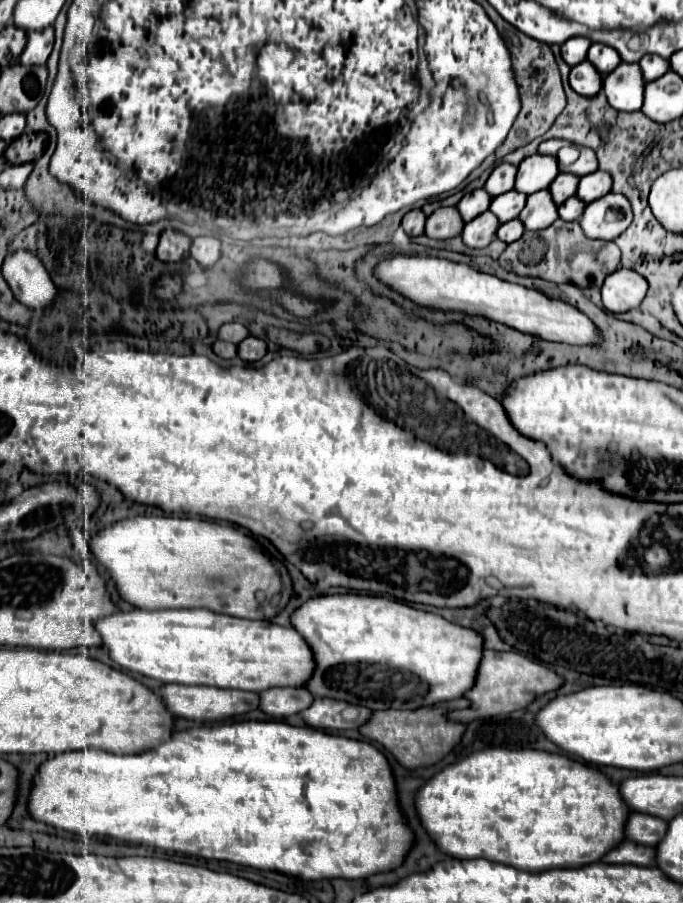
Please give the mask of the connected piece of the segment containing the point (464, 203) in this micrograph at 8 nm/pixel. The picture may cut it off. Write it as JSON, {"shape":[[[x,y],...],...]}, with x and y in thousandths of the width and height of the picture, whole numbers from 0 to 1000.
{"shape":[[[697,209],[685,216],[679,216],[673,220],[673,225],[668,227],[671,236],[676,238],[676,245],[685,247],[691,243],[697,243],[703,236],[709,236],[717,229],[717,216],[709,209]]]}

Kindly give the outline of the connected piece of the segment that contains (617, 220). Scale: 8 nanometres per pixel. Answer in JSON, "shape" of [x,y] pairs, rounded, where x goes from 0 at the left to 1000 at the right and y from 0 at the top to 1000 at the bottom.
{"shape":[[[890,214],[858,227],[849,251],[861,265],[896,267],[925,245],[925,229],[914,216]]]}

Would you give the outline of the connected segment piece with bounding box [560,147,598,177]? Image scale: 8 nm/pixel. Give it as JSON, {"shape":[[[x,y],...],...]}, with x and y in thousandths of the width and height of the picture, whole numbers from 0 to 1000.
{"shape":[[[846,163],[849,165],[849,174],[832,183],[832,185],[823,185],[820,189],[829,189],[829,192],[840,192],[846,196],[852,194],[861,194],[861,192],[870,192],[876,187],[876,178],[873,178],[873,169],[861,163]]]}

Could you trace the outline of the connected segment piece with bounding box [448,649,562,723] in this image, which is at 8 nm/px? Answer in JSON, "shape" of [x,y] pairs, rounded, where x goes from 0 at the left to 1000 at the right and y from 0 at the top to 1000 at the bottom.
{"shape":[[[709,719],[706,730],[700,736],[697,754],[694,759],[679,767],[679,772],[691,779],[685,785],[676,787],[662,787],[656,790],[656,796],[671,798],[671,801],[688,801],[697,794],[720,794],[732,790],[747,790],[755,785],[770,783],[785,770],[811,765],[823,759],[823,752],[794,734],[782,734],[773,728],[761,723],[738,723],[738,721],[720,721]]]}

